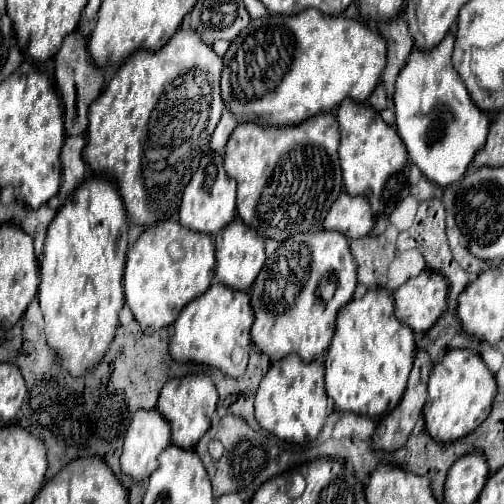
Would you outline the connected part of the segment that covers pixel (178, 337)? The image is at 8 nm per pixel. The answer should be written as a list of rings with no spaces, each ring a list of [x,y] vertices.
[[[213,283],[203,295],[195,297],[173,323],[173,337],[169,343],[171,357],[177,361],[195,361],[203,365],[213,365],[229,377],[243,375],[251,345],[251,325],[255,313],[251,309],[249,295],[245,291],[227,289],[221,283]]]

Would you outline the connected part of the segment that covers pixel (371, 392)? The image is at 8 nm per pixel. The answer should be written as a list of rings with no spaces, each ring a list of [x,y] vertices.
[[[369,289],[359,301],[349,301],[337,315],[335,335],[325,359],[325,389],[335,409],[379,417],[395,409],[413,367],[413,331],[395,317],[395,299],[387,289]]]

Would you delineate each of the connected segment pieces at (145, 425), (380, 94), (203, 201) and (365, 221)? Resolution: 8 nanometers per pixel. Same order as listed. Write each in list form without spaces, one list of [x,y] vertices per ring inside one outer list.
[[[139,409],[125,431],[121,469],[135,481],[145,481],[157,465],[157,455],[171,443],[165,417],[157,409]]]
[[[377,85],[375,91],[371,93],[369,97],[369,105],[375,109],[375,111],[383,111],[387,107],[387,93],[383,89],[383,85]]]
[[[207,149],[201,157],[199,169],[191,177],[189,185],[185,187],[181,207],[179,207],[179,221],[183,227],[191,231],[201,231],[215,235],[221,231],[233,217],[235,217],[235,179],[231,179],[223,167],[223,155]]]
[[[343,191],[335,205],[331,205],[323,227],[341,231],[349,239],[367,237],[375,225],[375,215],[371,211],[371,203],[367,197],[351,197]]]

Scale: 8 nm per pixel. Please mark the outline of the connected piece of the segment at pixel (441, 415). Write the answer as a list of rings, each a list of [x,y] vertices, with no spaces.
[[[451,349],[433,367],[429,377],[429,395],[423,407],[425,427],[429,435],[439,443],[457,441],[475,431],[491,413],[491,405],[497,395],[495,375],[483,363],[483,359],[471,349]]]

